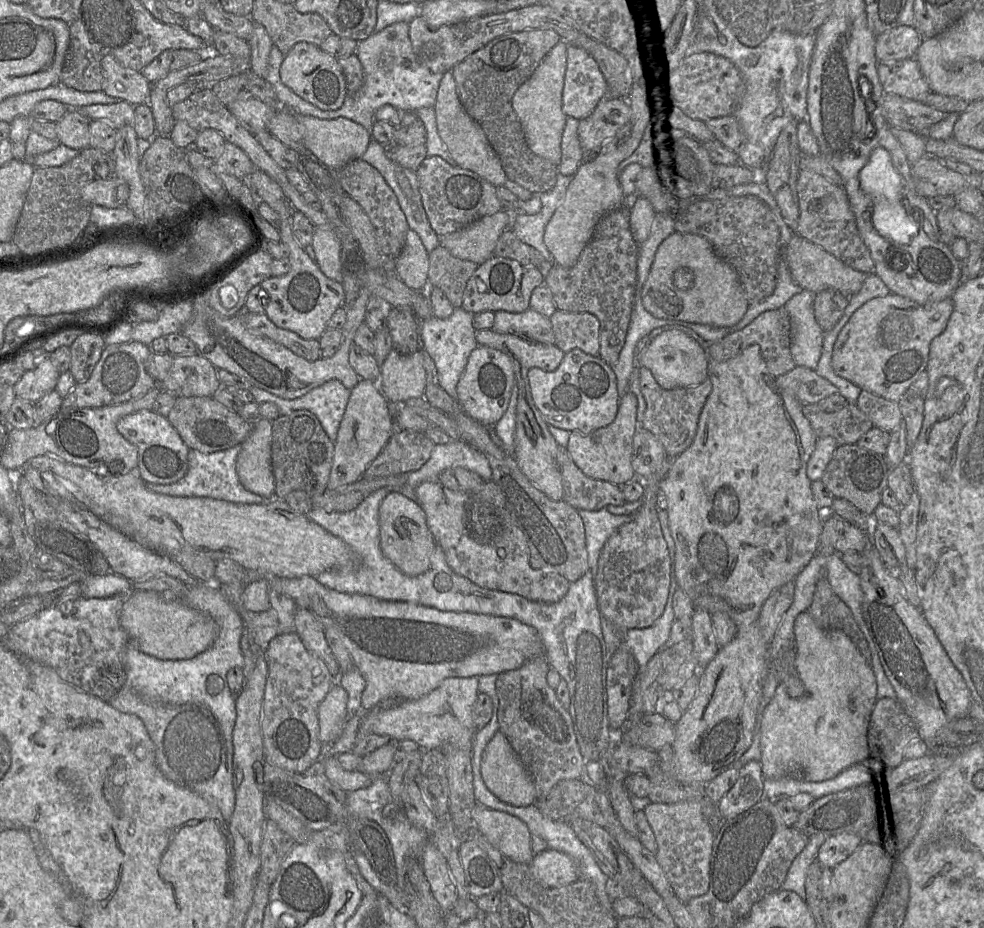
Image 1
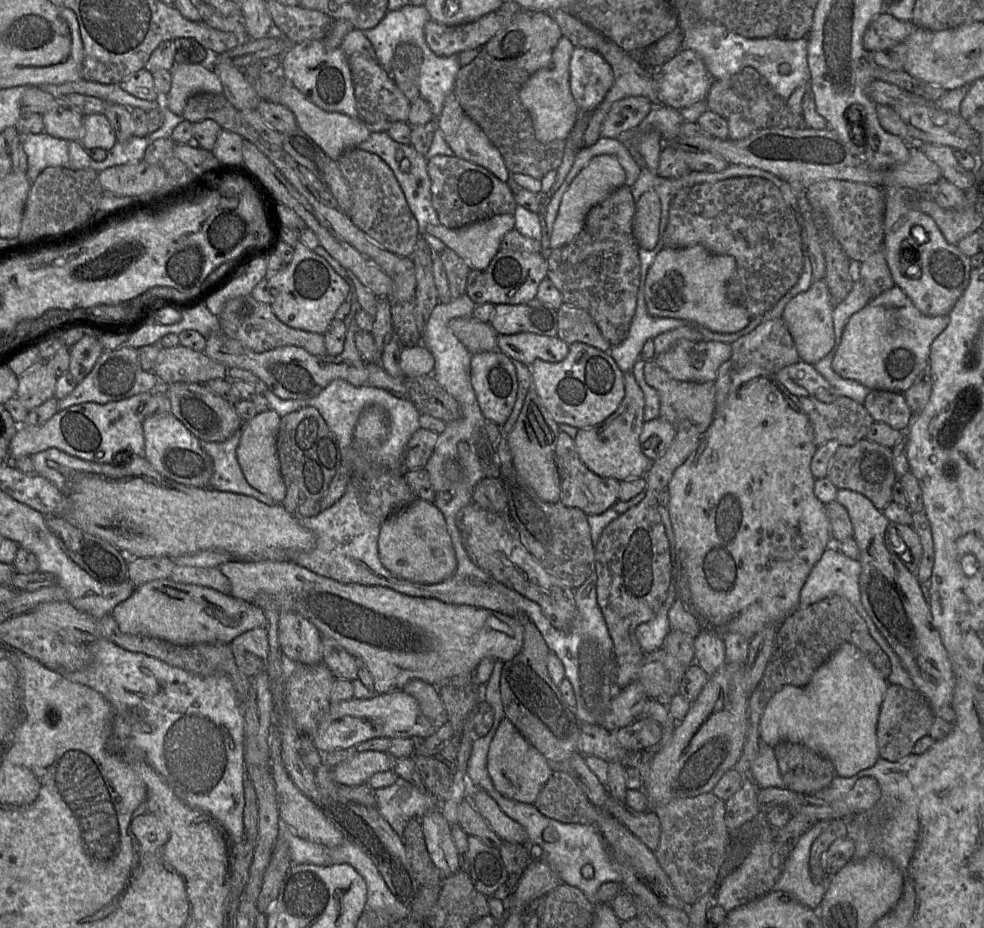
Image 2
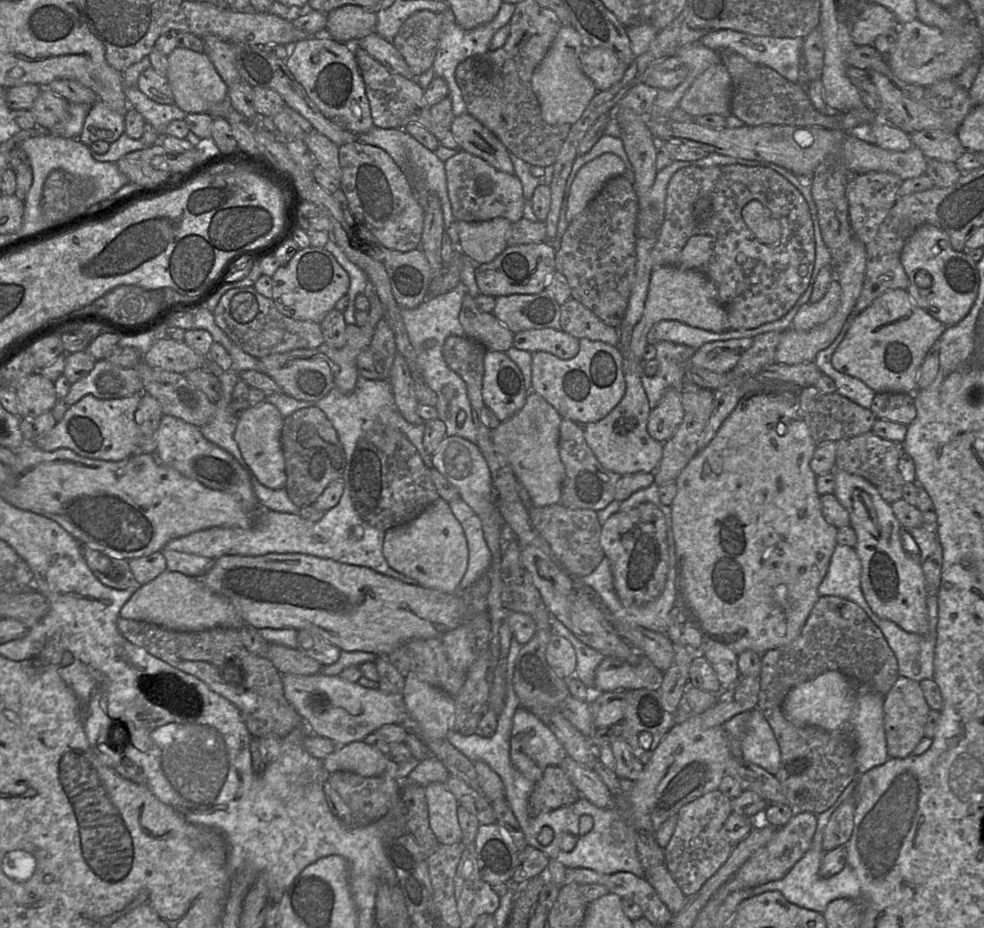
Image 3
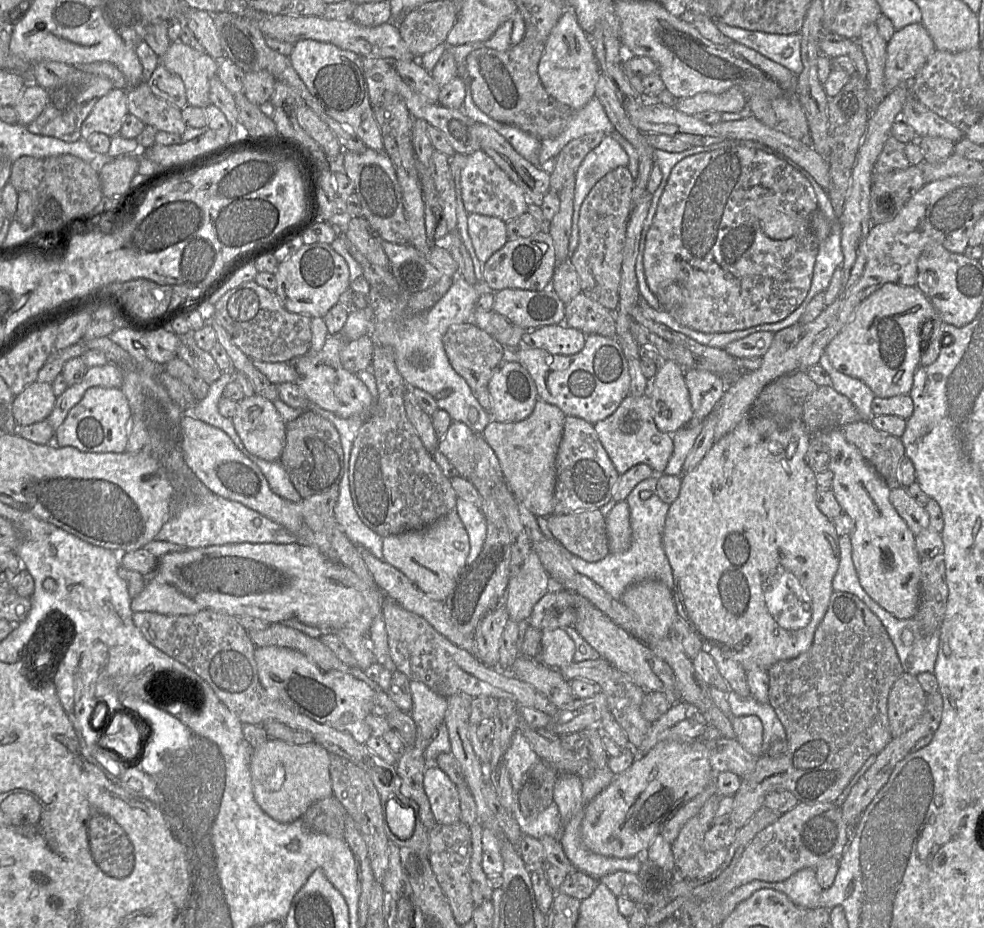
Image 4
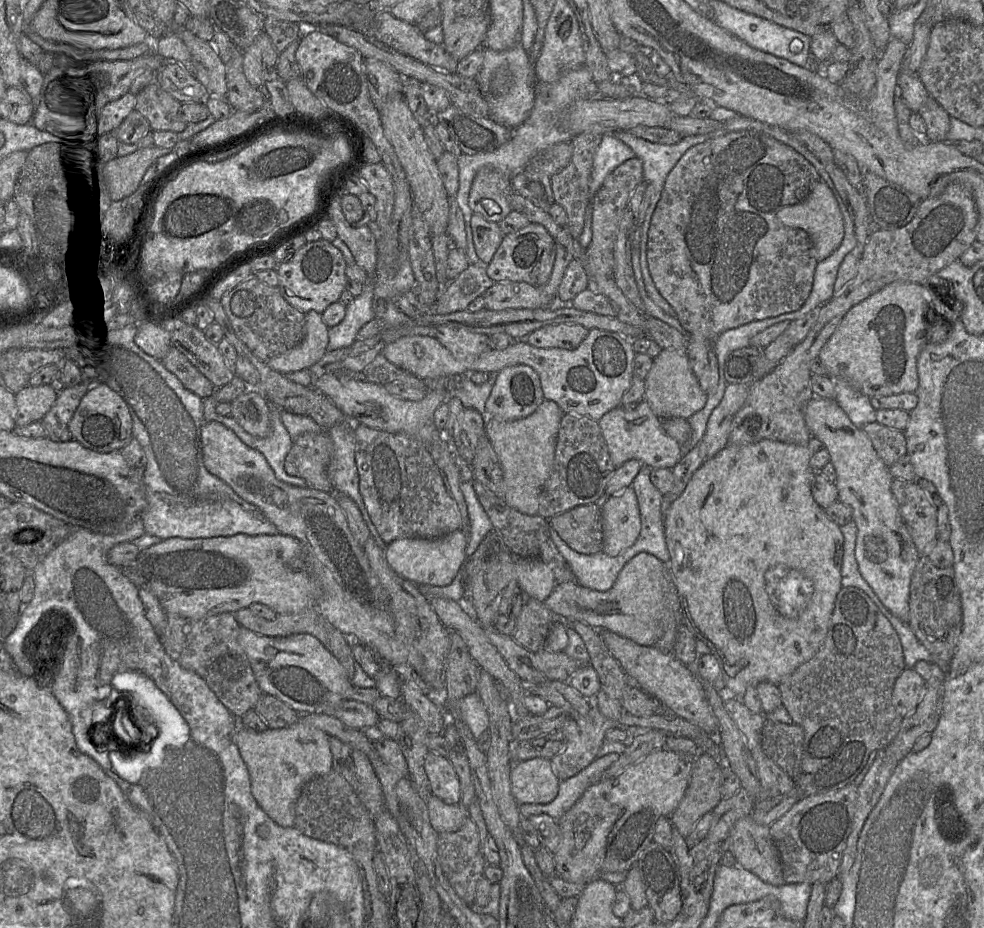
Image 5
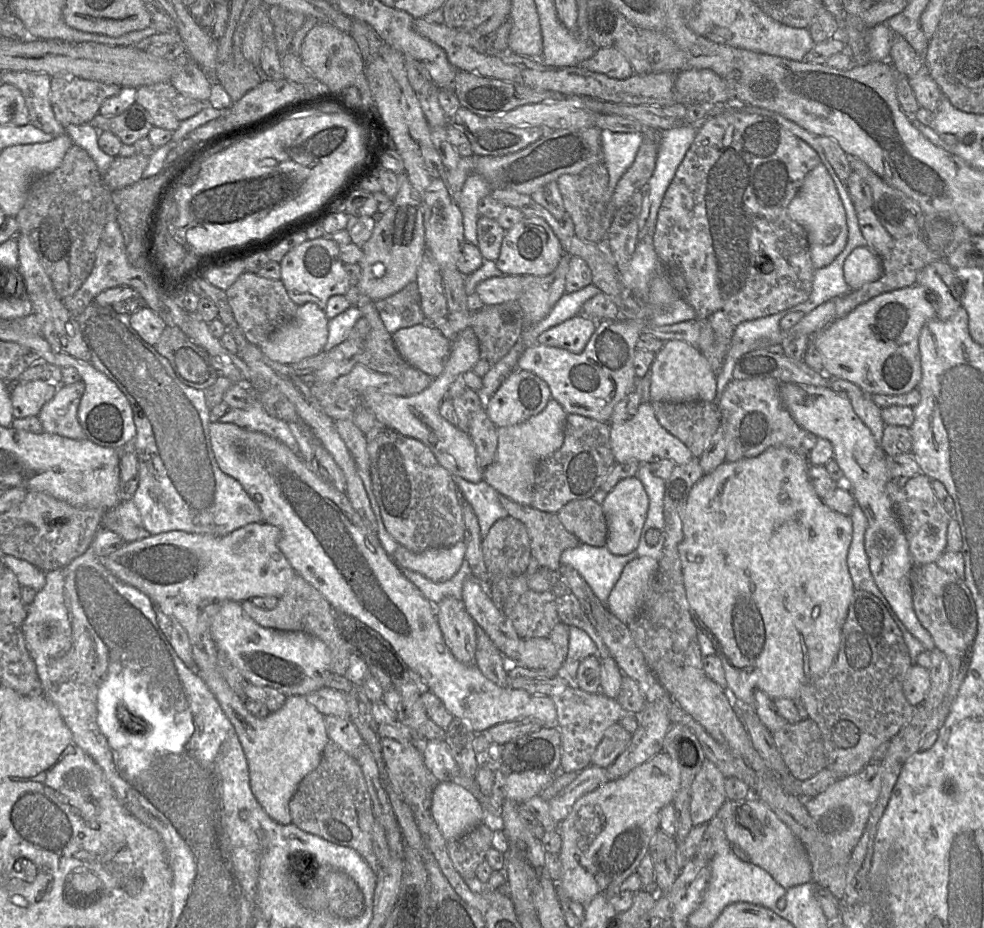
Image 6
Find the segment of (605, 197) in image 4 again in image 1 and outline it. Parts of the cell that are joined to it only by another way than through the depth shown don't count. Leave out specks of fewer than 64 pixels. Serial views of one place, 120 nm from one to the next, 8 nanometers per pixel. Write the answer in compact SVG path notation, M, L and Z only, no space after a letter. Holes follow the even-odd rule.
M624 197L624 205L604 214L599 219L599 221L594 227L590 241L582 250L577 262L572 267L562 267L553 263L553 265L551 266L550 270L548 271L547 275L544 278L544 283L549 288L552 294L554 303L556 305L556 309L567 311L567 312L573 312L573 313L591 313L597 317L600 324L600 327L599 327L600 348L599 348L598 356L602 358L609 365L614 365L616 360L618 359L619 353L625 343L628 327L631 321L631 315L632 315L632 310L634 305L635 289L636 289L636 283L637 283L638 251L639 251L639 245L636 243L630 229L630 209L625 205L625 197Z

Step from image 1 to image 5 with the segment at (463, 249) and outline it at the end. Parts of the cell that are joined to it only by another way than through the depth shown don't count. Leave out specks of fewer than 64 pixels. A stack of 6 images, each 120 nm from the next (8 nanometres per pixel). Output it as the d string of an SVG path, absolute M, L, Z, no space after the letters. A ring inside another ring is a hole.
M476 213L472 216L471 226L476 252L484 263L489 264L505 235L499 223L488 221Z

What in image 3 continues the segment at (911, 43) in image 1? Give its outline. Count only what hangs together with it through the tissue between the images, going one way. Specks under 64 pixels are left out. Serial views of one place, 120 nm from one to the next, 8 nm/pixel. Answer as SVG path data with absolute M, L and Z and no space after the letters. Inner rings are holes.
M869 2L854 23L851 37L856 45L873 45L877 36L898 27L896 16L891 11Z

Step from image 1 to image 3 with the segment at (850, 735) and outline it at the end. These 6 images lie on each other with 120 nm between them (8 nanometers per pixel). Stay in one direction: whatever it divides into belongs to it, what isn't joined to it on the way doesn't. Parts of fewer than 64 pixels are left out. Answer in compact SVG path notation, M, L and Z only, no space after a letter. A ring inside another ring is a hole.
M827 671L813 680L798 684L787 694L783 702L785 717L796 726L818 726L826 731L849 730L856 741L855 761L858 774L882 765L889 759L884 730L884 696L871 691L859 691L858 683L839 671Z

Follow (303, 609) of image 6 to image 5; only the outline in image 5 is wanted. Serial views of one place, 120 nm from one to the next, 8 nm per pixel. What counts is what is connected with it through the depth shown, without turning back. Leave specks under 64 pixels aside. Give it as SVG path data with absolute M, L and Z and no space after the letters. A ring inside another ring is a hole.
M317 604L296 613L279 614L273 620L255 615L250 607L234 613L237 622L257 634L272 637L285 637L294 634L310 634L316 637L339 661L348 678L352 680L355 672L355 659L352 652L353 642L340 630L335 628L319 611Z

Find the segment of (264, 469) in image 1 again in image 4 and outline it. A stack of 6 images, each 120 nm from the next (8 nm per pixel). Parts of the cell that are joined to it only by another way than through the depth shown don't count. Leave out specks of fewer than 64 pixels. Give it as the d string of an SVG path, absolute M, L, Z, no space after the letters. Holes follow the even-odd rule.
M257 394L244 397L232 421L249 453L266 461L280 460L286 427L272 401Z

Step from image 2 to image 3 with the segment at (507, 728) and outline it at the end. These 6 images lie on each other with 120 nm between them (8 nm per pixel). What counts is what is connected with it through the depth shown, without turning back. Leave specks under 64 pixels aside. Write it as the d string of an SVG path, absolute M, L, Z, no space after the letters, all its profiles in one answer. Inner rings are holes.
M519 707L513 716L510 737L510 759L512 764L530 781L537 782L548 766L558 766L566 756L565 749L550 729L537 716Z

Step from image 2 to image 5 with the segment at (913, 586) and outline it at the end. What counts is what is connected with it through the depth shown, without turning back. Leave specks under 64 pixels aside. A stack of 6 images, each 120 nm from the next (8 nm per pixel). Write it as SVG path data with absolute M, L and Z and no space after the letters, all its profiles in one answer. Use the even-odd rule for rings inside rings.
M813 396L804 411L805 424L813 438L821 441L836 471L838 500L852 510L857 526L855 557L859 572L883 605L909 625L910 583L920 559L903 523L899 506L891 492L889 468L876 453L870 438L856 427L833 398Z

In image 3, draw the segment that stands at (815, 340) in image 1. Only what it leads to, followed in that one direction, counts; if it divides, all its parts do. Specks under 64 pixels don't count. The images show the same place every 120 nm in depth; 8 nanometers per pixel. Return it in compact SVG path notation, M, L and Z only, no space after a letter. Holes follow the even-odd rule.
M834 268L834 279L830 282L825 296L816 303L806 303L796 313L791 328L807 331L826 322L836 311L841 299L841 286L836 279L837 270Z

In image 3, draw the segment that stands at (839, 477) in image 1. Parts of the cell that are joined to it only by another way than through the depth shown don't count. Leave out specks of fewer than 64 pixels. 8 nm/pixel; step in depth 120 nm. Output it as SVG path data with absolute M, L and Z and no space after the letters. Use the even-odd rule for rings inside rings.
M872 431L841 439L837 442L835 467L869 481L881 498L891 505L901 498L904 482L898 471L898 462L904 453L902 443L880 438Z

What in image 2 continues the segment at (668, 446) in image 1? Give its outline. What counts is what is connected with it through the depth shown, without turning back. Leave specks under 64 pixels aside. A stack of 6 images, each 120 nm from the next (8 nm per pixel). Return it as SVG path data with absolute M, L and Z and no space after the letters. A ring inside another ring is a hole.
M654 359L645 361L644 377L646 382L658 392L660 399L659 417L675 426L681 421L688 420L696 426L700 435L705 433L713 420L716 410L714 381L698 383L676 380L663 370Z

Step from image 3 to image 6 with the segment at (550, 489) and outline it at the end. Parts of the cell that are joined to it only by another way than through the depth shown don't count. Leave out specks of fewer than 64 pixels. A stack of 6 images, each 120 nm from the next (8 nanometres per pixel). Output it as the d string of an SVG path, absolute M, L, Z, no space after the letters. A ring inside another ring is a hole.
M551 398L539 414L520 424L498 427L496 456L493 463L484 470L483 481L502 496L518 504L532 506L536 468L562 446L567 416L564 408Z

